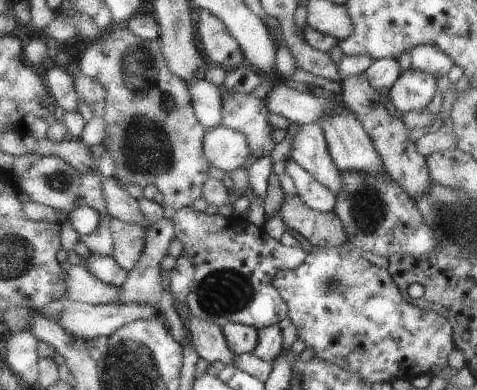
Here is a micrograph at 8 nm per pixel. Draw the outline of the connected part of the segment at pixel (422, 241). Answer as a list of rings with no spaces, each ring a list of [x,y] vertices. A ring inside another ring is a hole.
[[[342,172],[342,193],[336,199],[335,213],[342,223],[347,235],[347,242],[352,243],[356,249],[364,253],[389,256],[392,254],[406,254],[421,256],[437,248],[437,239],[430,227],[424,223],[422,213],[418,211],[413,199],[406,195],[404,189],[398,187],[392,179],[386,175],[362,175],[360,173]]]

